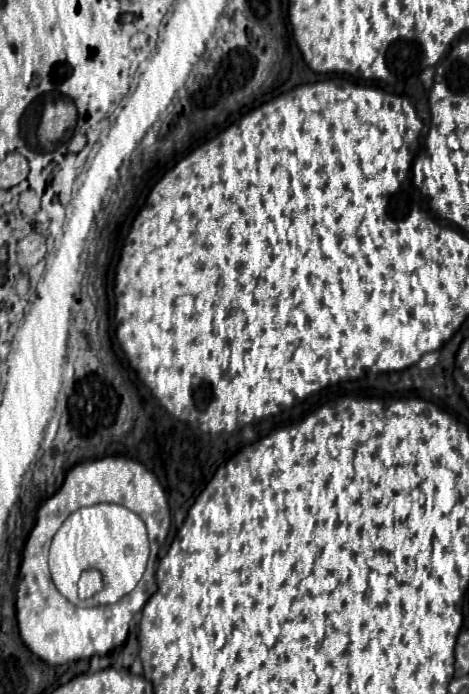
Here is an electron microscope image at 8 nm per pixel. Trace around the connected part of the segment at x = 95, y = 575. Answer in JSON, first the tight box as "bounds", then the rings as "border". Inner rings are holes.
{"bounds":[78,569,104,589],"border":[[[88,569],[88,571],[84,571],[84,575],[80,577],[78,583],[88,583],[88,589],[102,589],[104,587],[104,577],[96,569]]]}

